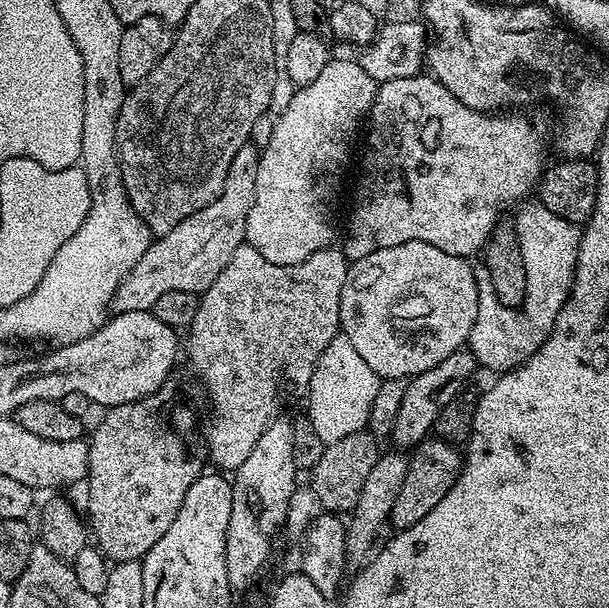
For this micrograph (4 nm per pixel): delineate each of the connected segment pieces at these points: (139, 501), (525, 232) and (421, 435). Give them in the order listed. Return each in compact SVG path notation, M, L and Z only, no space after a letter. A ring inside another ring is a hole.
M169 378L164 381L157 392L152 392L140 400L119 404L116 408L109 408L103 413L104 417L100 420L100 425L93 430L92 436L88 440L88 474L86 485L88 484L88 512L87 519L90 521L90 532L94 537L95 547L104 553L109 561L121 564L131 560L143 561L144 555L152 549L154 542L170 530L170 525L174 518L178 518L178 510L182 506L182 498L186 498L186 490L205 471L204 460L206 464L206 436L202 431L202 416L200 420L200 404L183 388L180 384L175 384L175 379Z
M539 202L523 203L516 214L514 227L519 250L524 254L523 265L527 270L524 301L528 303L528 353L533 356L552 332L562 306L568 301L576 274L581 229L552 214Z
M461 350L450 354L450 358L442 358L442 362L438 362L438 366L430 366L430 370L411 377L402 397L397 418L394 419L394 426L390 435L391 442L396 443L393 445L400 450L411 450L425 440L432 432L438 414L442 414L442 409L454 397L465 391L467 384L464 383L467 382L468 375L477 368L478 363L474 354L469 350Z

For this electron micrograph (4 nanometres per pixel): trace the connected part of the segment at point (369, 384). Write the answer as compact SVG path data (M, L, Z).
M337 334L326 346L322 358L318 358L314 374L310 378L310 386L306 403L308 403L308 420L312 423L312 432L319 443L327 446L344 437L344 400L364 400L370 402L375 397L378 377L370 366L358 355L358 350L350 343L350 338Z

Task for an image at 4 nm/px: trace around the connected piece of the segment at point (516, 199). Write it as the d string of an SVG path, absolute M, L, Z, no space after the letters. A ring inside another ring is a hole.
M419 74L414 77L408 78L396 78L394 81L386 81L381 83L376 90L376 97L374 98L374 102L372 103L372 110L368 114L368 118L366 121L366 132L368 128L368 157L364 160L364 173L360 176L360 181L356 184L356 201L352 204L352 213L348 216L348 225L343 225L342 228L342 251L345 256L348 257L349 261L353 260L361 260L362 258L366 258L366 254L374 254L374 250L386 250L390 246L402 246L402 242L410 242L413 240L414 242L426 242L430 246L438 246L438 250L446 250L446 254L454 254L455 256L463 256L465 258L472 258L472 255L479 253L481 249L484 247L484 243L488 241L490 238L490 234L496 229L497 224L501 223L503 214L507 208L515 209L517 205L521 202L527 201L529 199L528 196L537 191L538 181L541 176L544 174L544 169L546 167L546 159L544 160L544 132L539 128L538 125L535 124L534 121L531 120L528 116L519 116L519 111L516 110L508 110L503 114L493 114L490 112L479 112L478 110L470 110L470 106L462 106L462 102L458 102L458 98L454 98L454 94L450 94L450 90L446 90L446 86L442 86L439 82L437 82L435 76L431 74Z

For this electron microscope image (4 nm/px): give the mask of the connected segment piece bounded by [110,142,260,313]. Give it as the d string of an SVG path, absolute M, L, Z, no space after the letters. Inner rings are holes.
M251 142L234 154L223 194L210 202L210 206L198 210L198 214L190 214L190 218L178 222L165 236L153 239L146 254L138 258L113 294L110 305L113 313L151 312L154 302L169 290L203 294L212 285L214 278L226 270L226 262L234 258L234 250L245 243L246 218L250 206L254 206L254 190L258 186L259 161L260 149Z

